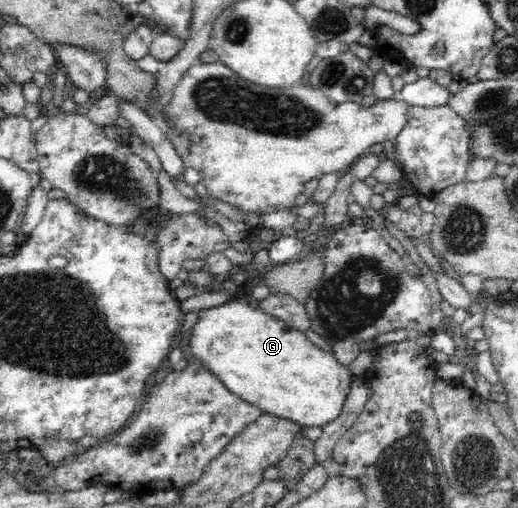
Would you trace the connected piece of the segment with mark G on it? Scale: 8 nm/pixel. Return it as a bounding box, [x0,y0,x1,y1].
[184,298,354,429]

